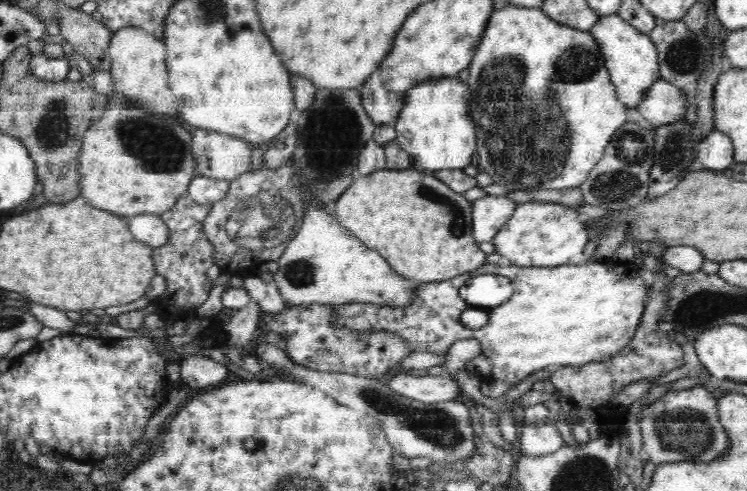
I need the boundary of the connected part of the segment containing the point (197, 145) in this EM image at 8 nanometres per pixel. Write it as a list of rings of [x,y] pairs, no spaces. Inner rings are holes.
[[[190,128],[193,135],[191,155],[195,157],[198,174],[216,180],[234,180],[245,172],[250,171],[252,148],[248,142],[232,136],[222,135],[220,132],[206,131],[201,128]]]

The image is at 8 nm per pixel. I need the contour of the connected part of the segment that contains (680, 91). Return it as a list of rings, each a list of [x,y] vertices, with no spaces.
[[[658,79],[636,107],[646,120],[658,128],[683,120],[688,108],[688,97],[683,88]]]

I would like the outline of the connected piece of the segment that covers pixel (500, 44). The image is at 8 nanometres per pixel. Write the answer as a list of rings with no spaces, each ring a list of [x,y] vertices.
[[[508,5],[494,10],[481,33],[469,69],[470,116],[478,126],[479,170],[490,174],[494,183],[510,191],[582,186],[602,158],[614,132],[628,121],[628,106],[620,102],[616,94],[595,37],[589,31],[552,20],[542,8]]]

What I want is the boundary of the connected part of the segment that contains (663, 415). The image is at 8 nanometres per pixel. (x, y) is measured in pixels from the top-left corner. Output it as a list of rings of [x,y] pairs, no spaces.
[[[696,386],[670,390],[651,404],[644,405],[640,431],[646,459],[656,466],[676,463],[714,463],[726,457],[731,450],[731,436],[719,414],[716,398]]]

